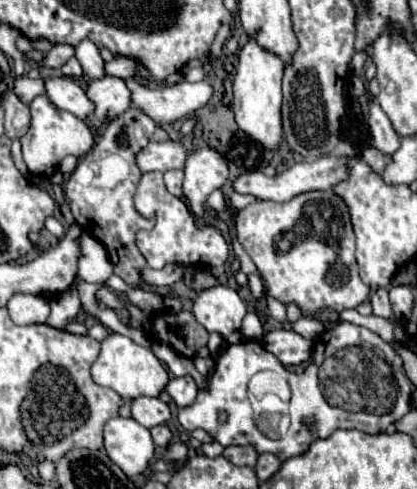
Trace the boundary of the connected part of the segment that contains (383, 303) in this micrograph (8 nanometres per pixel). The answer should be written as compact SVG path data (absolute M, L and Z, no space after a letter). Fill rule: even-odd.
M379 288L373 296L371 296L371 304L373 304L373 314L381 316L381 318L393 318L393 310L391 310L391 302L387 296L385 288Z

